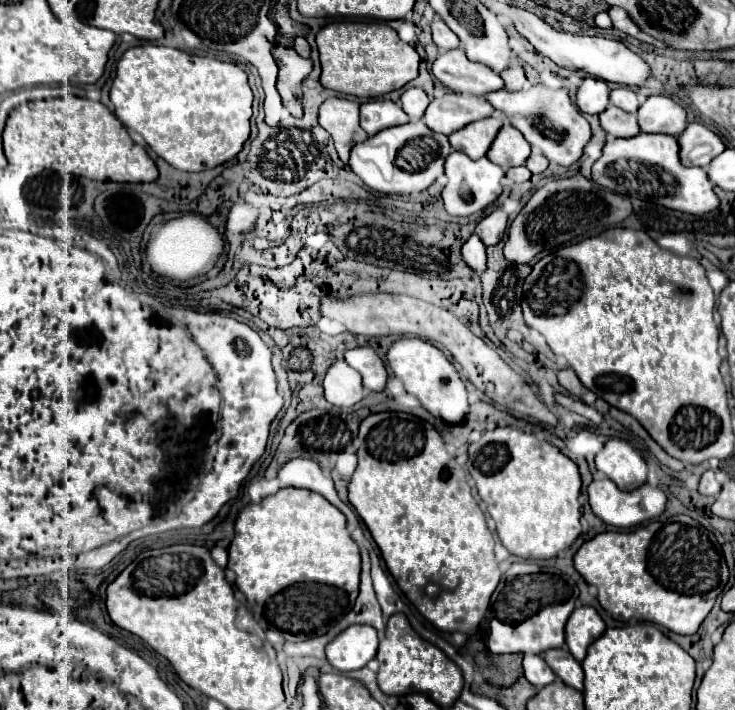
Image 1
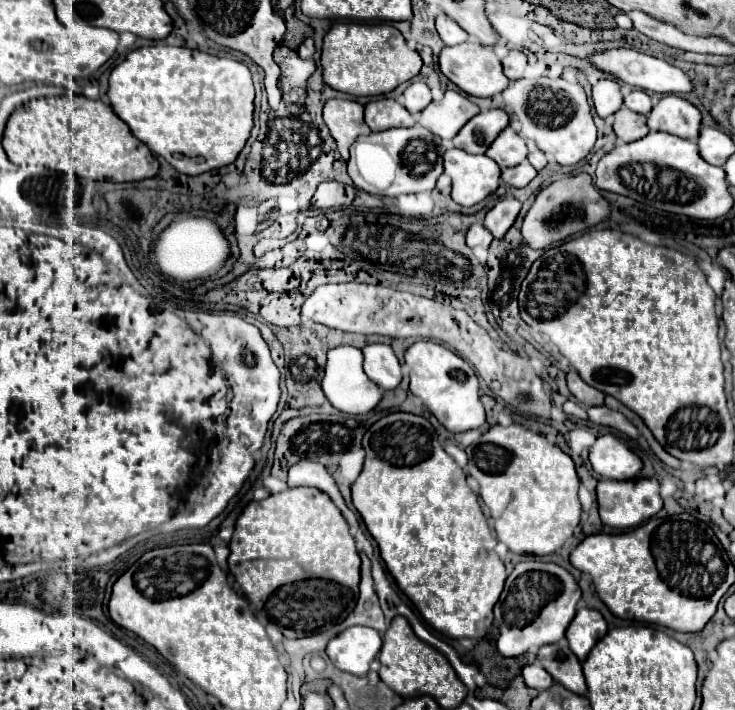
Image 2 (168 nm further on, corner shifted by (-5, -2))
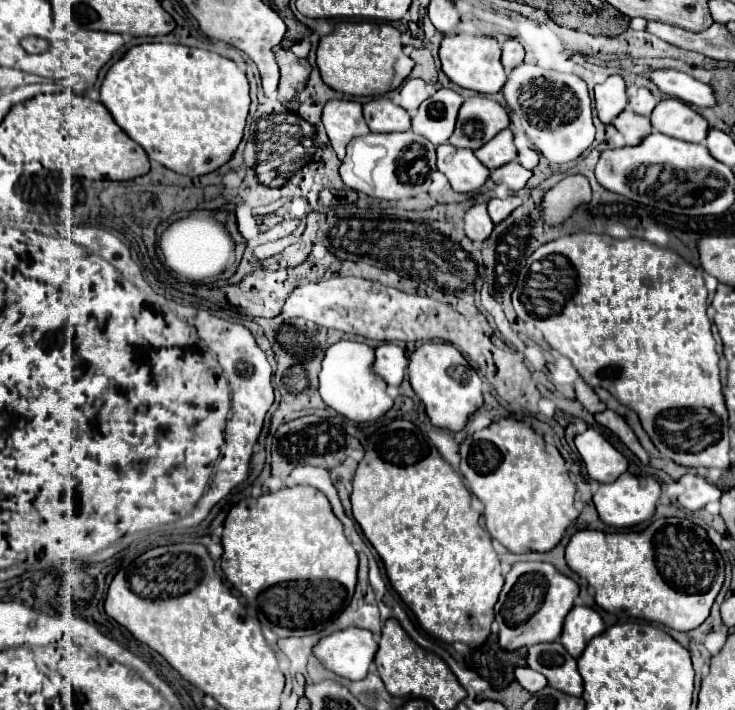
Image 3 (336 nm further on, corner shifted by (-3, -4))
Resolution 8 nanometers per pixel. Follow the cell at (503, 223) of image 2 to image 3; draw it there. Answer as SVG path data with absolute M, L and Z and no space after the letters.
M508 196L508 198L504 198L504 200L492 198L492 200L488 202L488 214L490 214L490 218L492 218L494 224L500 224L500 222L506 220L520 204L522 204L522 200L520 200L518 196Z

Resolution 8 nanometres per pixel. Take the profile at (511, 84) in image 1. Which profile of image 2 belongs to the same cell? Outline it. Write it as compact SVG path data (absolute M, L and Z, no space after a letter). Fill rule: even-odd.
M508 50L508 54L502 58L502 66L504 66L504 74L510 80L522 78L524 76L524 68L526 68L526 56L522 50ZM524 58L524 64L522 64Z

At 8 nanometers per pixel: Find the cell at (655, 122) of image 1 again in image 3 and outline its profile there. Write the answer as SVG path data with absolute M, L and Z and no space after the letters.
M678 98L662 100L654 108L650 122L656 132L684 142L702 142L708 132L708 122Z

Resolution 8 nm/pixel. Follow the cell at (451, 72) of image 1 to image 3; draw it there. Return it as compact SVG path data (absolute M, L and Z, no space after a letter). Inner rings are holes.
M468 26L456 36L446 36L440 46L440 62L444 74L458 86L480 92L496 94L506 82L506 72L500 64L500 44L494 38L468 33ZM484 37L484 38L481 38Z

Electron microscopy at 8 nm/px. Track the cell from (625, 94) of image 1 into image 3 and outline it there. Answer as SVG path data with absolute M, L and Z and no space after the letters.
M638 88L628 96L628 108L640 116L650 116L654 106L656 106L656 98L646 88Z

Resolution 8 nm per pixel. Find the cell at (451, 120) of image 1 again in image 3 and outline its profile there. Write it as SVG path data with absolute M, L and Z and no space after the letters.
M442 88L428 100L420 104L420 108L412 116L412 132L426 136L432 144L440 146L448 142L454 132L454 124L458 118L458 108L464 104L464 98L454 90Z

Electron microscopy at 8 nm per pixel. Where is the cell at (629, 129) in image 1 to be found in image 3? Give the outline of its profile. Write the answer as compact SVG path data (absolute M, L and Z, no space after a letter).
M622 110L612 124L624 136L624 140L626 140L628 146L640 144L652 132L650 120L646 116L638 116L638 114L630 112L630 110Z

